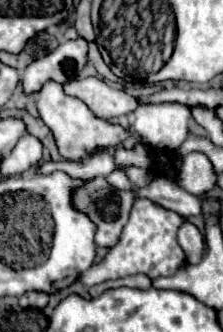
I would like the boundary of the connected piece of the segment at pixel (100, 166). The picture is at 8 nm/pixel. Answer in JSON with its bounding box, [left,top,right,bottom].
[39,151,115,179]

